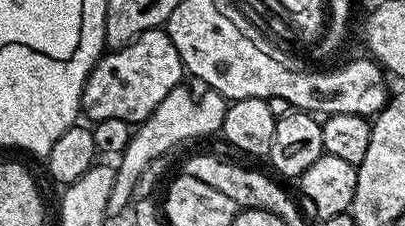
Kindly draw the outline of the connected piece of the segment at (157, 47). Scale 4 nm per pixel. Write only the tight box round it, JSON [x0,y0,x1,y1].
[80,30,185,125]

